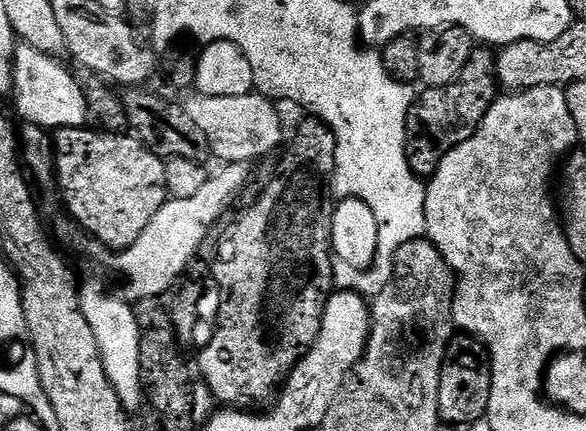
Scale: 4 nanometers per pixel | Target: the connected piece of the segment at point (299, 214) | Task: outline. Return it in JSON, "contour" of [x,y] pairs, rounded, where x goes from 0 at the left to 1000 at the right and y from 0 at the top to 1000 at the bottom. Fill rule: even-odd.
{"contour":[[[529,269],[520,276],[524,283],[509,302],[509,313],[486,341],[488,360],[481,367],[481,387],[474,394],[474,406],[454,432],[454,443],[428,473],[427,487],[420,487],[406,506],[406,517],[399,524],[399,536],[392,543],[392,608],[379,617],[386,638],[379,645],[379,673],[386,680],[386,694],[379,701],[379,712],[372,719],[372,759],[365,766],[365,777],[358,784],[358,796],[345,812],[345,824],[338,831],[338,858],[345,865],[345,877],[352,884],[355,903],[365,912],[365,923],[386,947],[427,947],[432,933],[447,933],[466,926],[471,907],[488,884],[488,870],[495,865],[498,852],[522,824],[532,807],[539,780],[546,770],[549,749],[549,726],[556,712],[556,701],[563,684],[572,680],[570,664],[570,617],[573,601],[568,592],[570,568],[567,566],[567,510],[570,508],[570,480],[573,476],[570,445],[561,420],[549,411],[568,406],[573,390],[573,316],[563,304],[561,292],[555,292],[546,276]]]}

